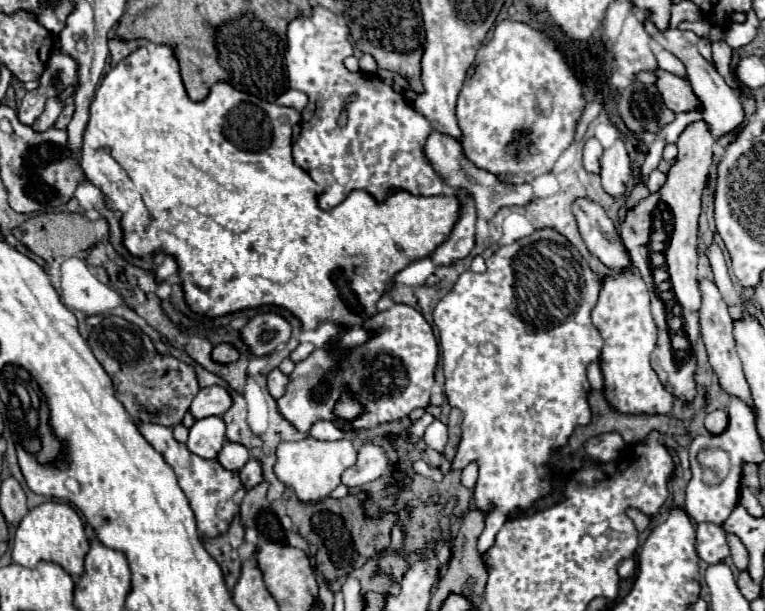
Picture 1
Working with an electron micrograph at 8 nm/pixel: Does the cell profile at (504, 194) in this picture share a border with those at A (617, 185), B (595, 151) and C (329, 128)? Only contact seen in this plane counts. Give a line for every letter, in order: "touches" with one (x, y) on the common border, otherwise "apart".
A: apart
B: apart
C: touches (430, 164)

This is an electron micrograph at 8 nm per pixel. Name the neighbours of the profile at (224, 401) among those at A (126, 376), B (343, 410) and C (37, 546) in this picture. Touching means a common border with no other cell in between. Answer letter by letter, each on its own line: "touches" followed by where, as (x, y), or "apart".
A: touches (193, 399)
B: apart
C: apart

